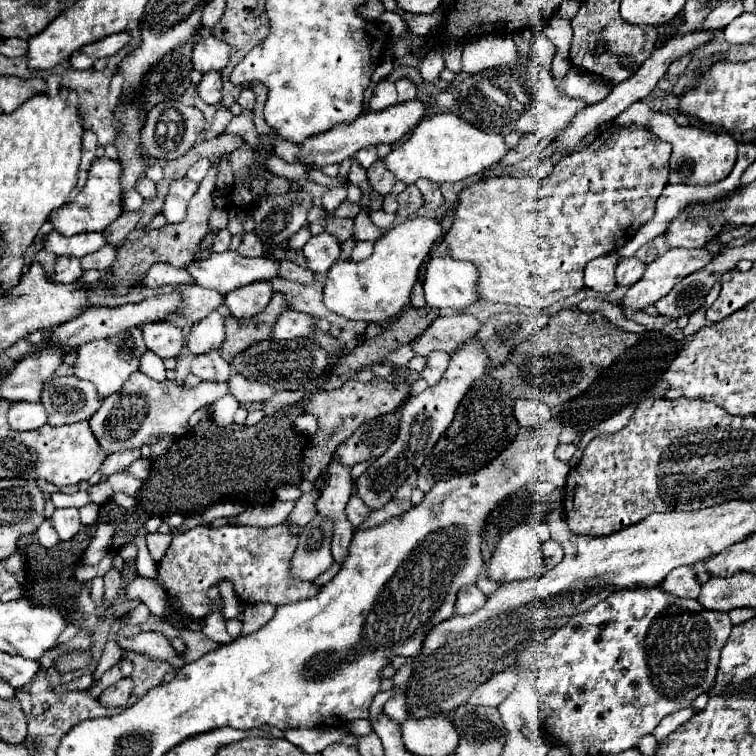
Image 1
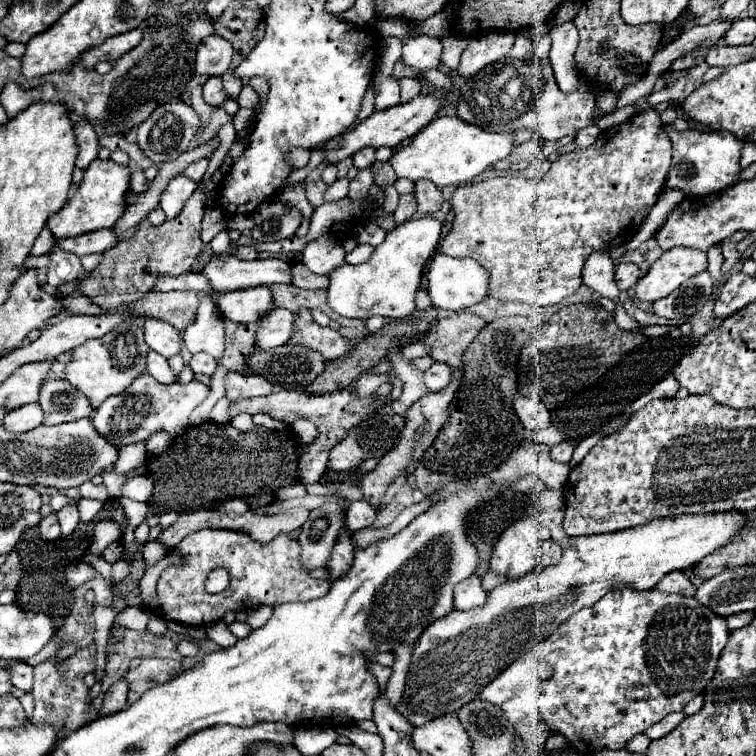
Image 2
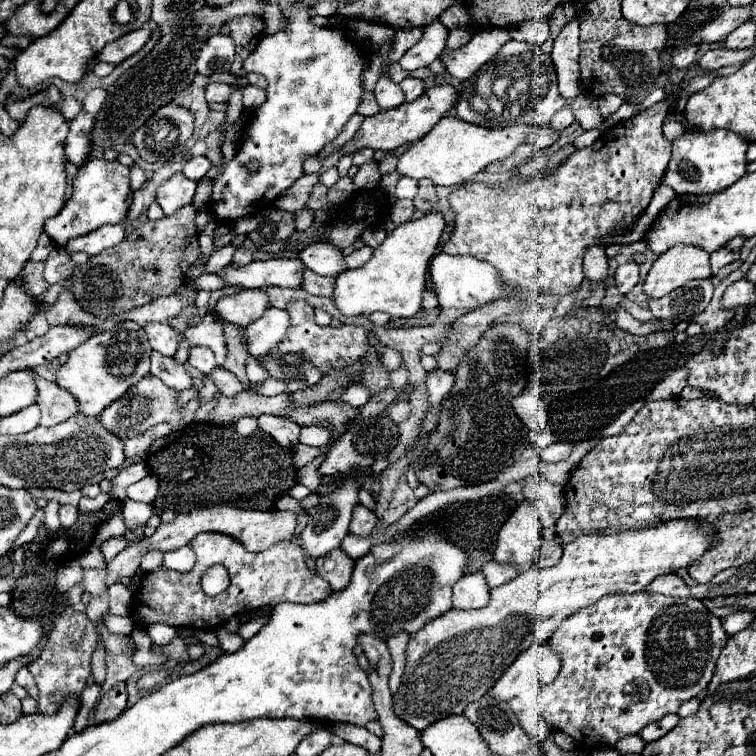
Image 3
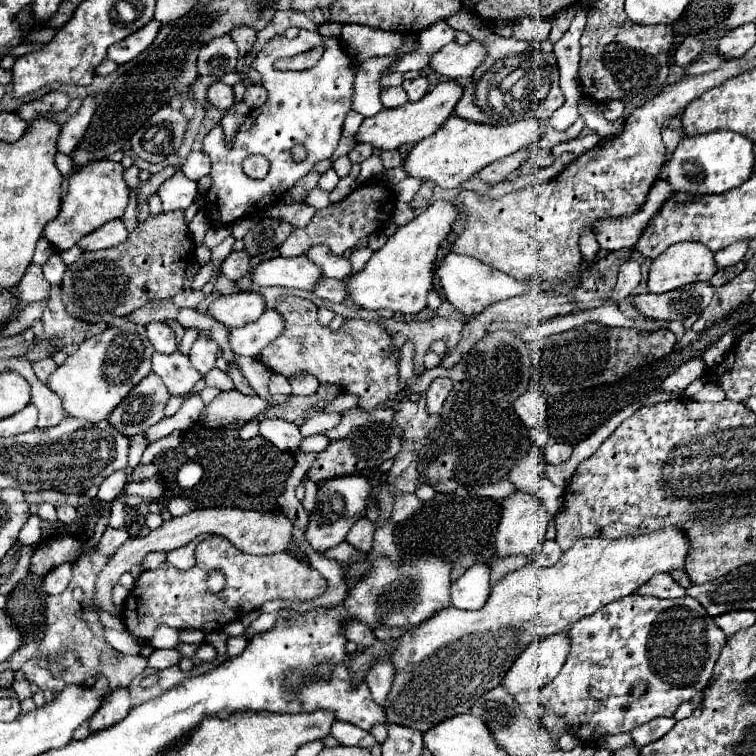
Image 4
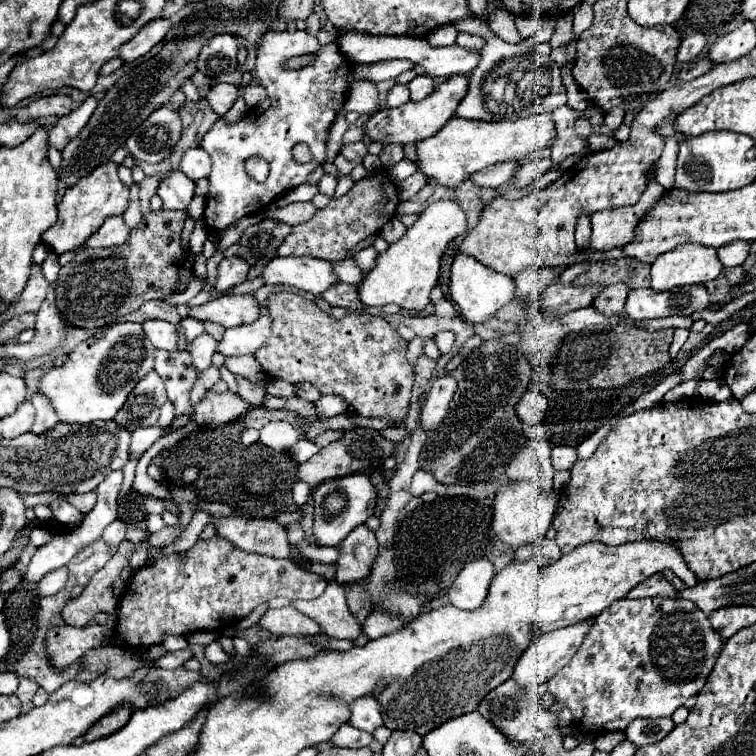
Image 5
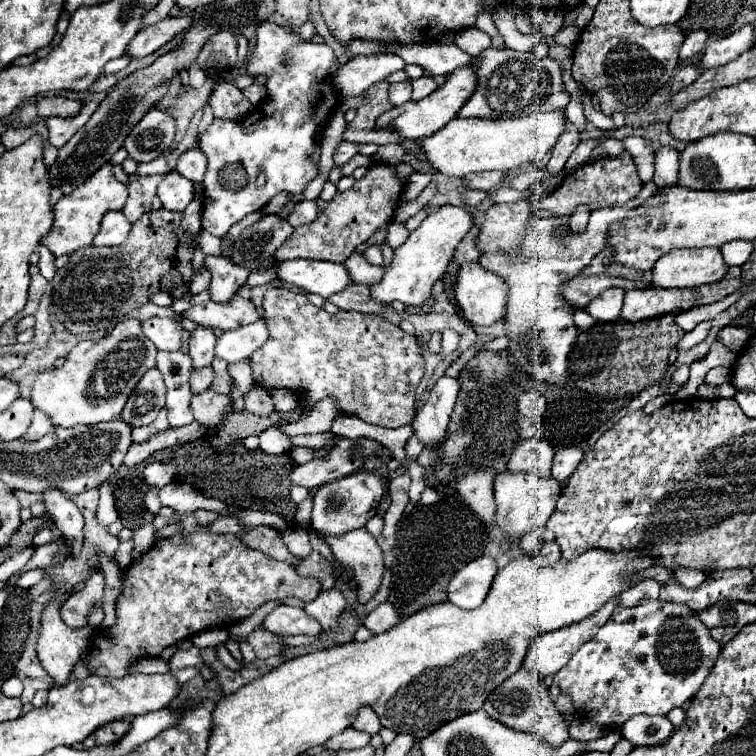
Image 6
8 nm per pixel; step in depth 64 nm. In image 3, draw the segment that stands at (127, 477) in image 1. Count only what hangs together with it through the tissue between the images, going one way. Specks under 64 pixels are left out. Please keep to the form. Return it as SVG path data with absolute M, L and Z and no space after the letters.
M146 476L136 484L130 484L130 500L136 502L154 502L158 496L158 480L154 476Z

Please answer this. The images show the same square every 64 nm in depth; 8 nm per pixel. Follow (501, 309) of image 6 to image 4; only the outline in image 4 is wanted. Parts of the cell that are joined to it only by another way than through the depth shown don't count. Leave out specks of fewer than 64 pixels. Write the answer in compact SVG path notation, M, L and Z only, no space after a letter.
M448 254L444 258L444 262L438 264L436 276L442 284L446 300L454 308L458 308L466 318L474 318L476 314L480 314L484 308L488 308L494 302L500 302L500 300L506 300L506 298L512 298L512 296L518 296L518 294L524 294L526 290L530 290L530 286L526 286L524 282L512 280L504 272L500 272L492 266L486 266L474 258L462 256L462 254Z

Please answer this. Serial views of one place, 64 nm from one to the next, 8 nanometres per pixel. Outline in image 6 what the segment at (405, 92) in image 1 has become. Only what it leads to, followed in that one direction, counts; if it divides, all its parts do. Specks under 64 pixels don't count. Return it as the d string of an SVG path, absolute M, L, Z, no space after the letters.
M426 74L426 76L418 78L418 80L412 80L412 88L414 88L412 100L422 100L422 98L430 96L438 88L438 84L436 84L436 80L432 76Z

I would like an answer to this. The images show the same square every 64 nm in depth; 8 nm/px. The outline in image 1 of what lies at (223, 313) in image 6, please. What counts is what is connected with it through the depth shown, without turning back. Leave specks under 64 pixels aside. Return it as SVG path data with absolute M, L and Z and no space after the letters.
M256 282L256 284L248 284L244 288L236 288L236 292L228 292L224 296L224 306L228 308L230 316L234 318L252 318L258 312L262 312L270 298L272 298L274 290L270 282Z

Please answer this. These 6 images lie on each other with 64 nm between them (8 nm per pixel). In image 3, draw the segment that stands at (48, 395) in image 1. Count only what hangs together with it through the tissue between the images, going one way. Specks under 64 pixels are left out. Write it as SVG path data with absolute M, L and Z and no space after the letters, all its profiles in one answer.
M36 376L34 380L36 380L36 390L38 390L36 404L42 410L42 418L40 418L42 426L56 426L68 420L70 416L76 416L78 404L68 392L64 392L56 382L44 380L40 376Z

